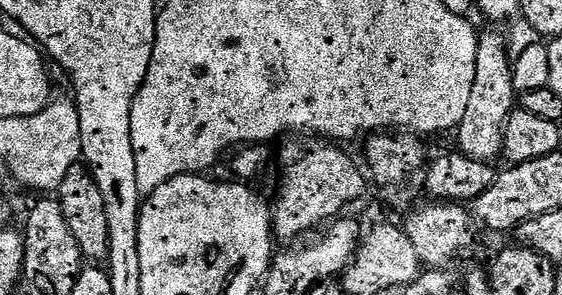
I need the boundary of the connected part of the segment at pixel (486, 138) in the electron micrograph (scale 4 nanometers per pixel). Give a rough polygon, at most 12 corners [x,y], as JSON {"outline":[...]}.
{"outline":[[480,38],[458,150],[491,163],[517,107],[503,39]]}

